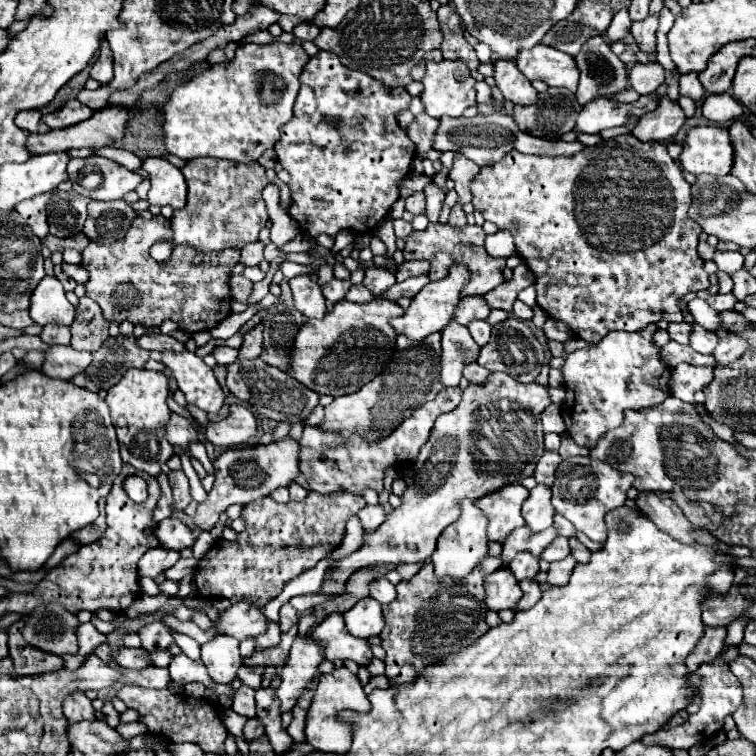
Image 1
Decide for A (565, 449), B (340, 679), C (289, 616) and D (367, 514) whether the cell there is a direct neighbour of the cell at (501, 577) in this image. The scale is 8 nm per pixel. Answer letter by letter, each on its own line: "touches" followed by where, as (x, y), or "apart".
A: apart
B: apart
C: apart
D: apart

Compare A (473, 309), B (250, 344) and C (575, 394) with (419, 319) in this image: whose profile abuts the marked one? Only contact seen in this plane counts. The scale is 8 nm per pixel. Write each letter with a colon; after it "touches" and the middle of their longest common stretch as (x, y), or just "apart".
A: touches (457, 308)
B: apart
C: apart

